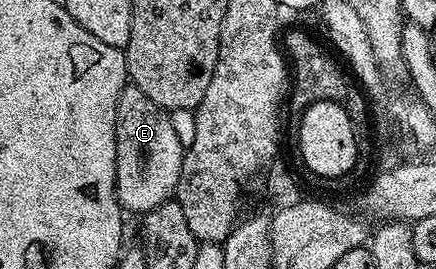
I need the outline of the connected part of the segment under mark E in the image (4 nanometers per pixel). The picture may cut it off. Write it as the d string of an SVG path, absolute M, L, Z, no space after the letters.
M133 85L124 87L119 104L117 105L117 177L115 178L115 192L119 198L119 205L124 212L144 211L150 213L158 207L164 206L174 196L175 187L179 184L179 174L183 164L184 140L179 140L175 127L171 124L172 116L163 108L158 107L141 89Z

